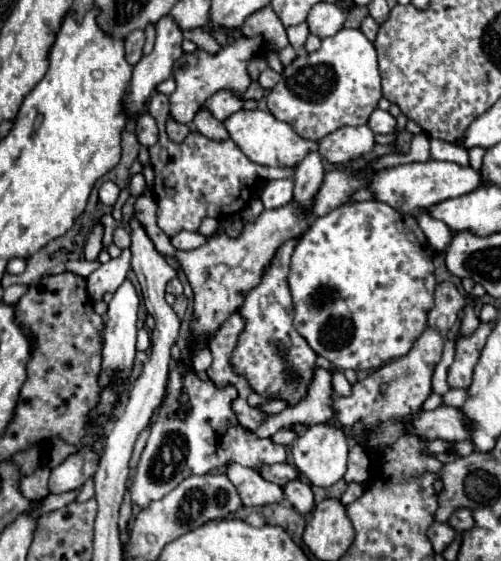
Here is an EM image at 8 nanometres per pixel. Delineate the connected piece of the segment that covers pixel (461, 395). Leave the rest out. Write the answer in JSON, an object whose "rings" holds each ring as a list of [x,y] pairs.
{"rings":[[[450,389],[448,393],[442,395],[442,405],[458,409],[458,405],[462,405],[464,399],[466,399],[466,389]]]}

